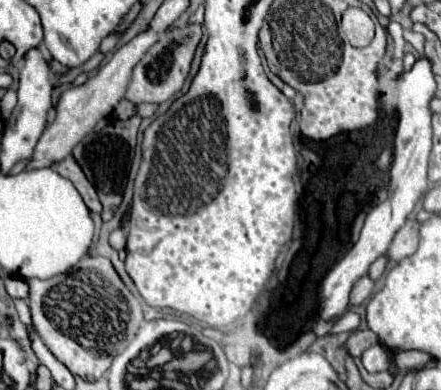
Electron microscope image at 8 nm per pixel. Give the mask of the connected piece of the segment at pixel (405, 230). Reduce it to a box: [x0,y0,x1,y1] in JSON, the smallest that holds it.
[389,219,419,261]

